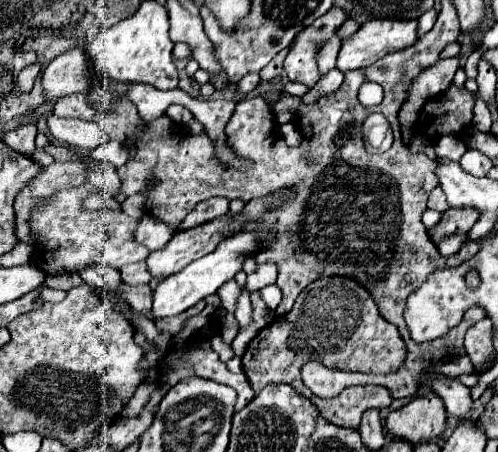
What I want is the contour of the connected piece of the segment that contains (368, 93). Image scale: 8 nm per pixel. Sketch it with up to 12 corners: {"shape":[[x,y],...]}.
{"shape":[[366,82],[358,99],[368,107],[380,104],[383,89],[379,84]]}

